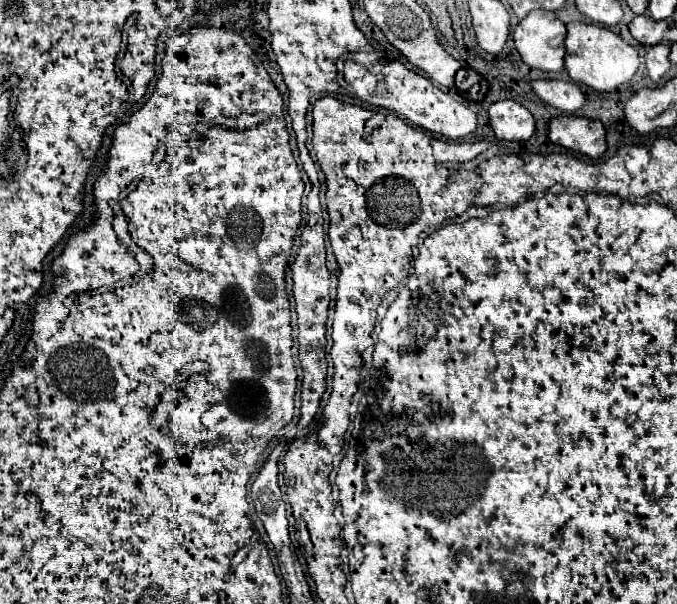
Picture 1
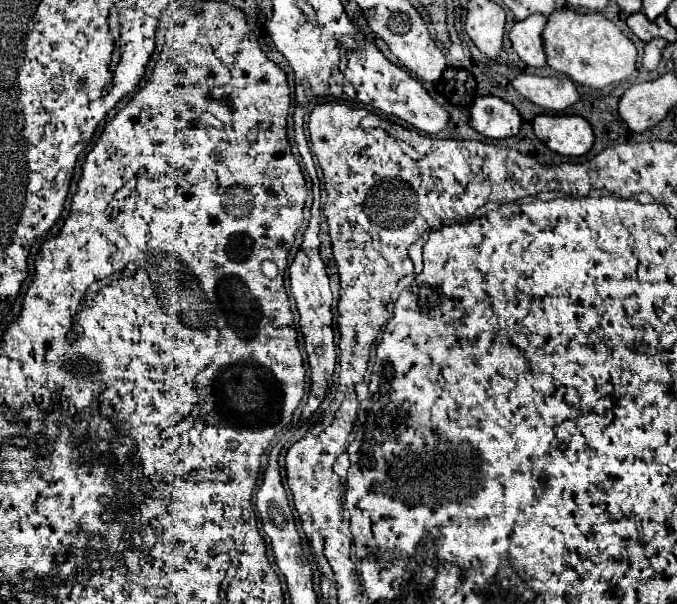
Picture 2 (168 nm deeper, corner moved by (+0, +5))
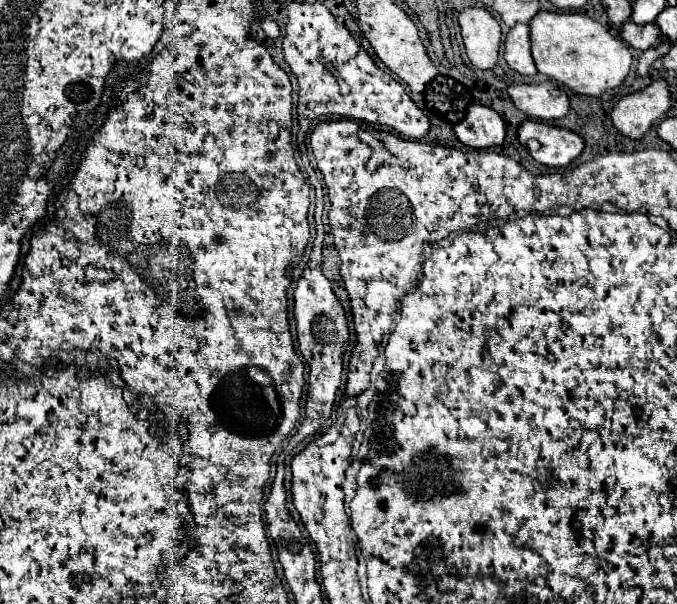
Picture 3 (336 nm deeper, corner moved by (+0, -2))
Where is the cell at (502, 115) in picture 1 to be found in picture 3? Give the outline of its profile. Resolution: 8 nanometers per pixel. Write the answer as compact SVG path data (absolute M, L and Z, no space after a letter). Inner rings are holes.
M472 104L464 120L454 126L454 132L470 148L492 148L506 140L506 122L492 108Z

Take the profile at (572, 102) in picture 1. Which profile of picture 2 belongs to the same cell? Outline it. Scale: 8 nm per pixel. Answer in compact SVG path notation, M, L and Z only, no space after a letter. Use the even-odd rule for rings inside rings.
M518 75L512 81L514 89L536 103L542 109L564 111L578 101L578 91L568 77L536 77L536 75Z

